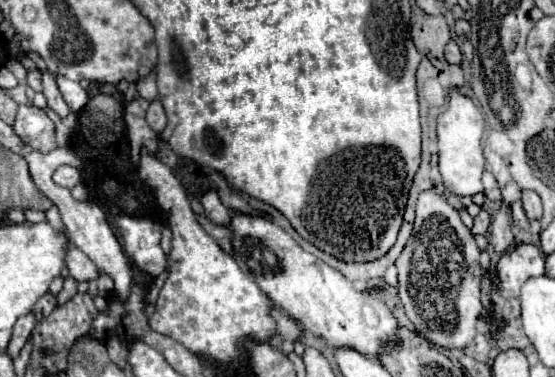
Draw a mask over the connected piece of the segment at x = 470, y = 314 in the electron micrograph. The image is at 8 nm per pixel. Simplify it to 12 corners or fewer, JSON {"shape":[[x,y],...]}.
{"shape":[[420,194],[396,260],[406,316],[464,350],[482,316],[480,250],[458,212]]}

